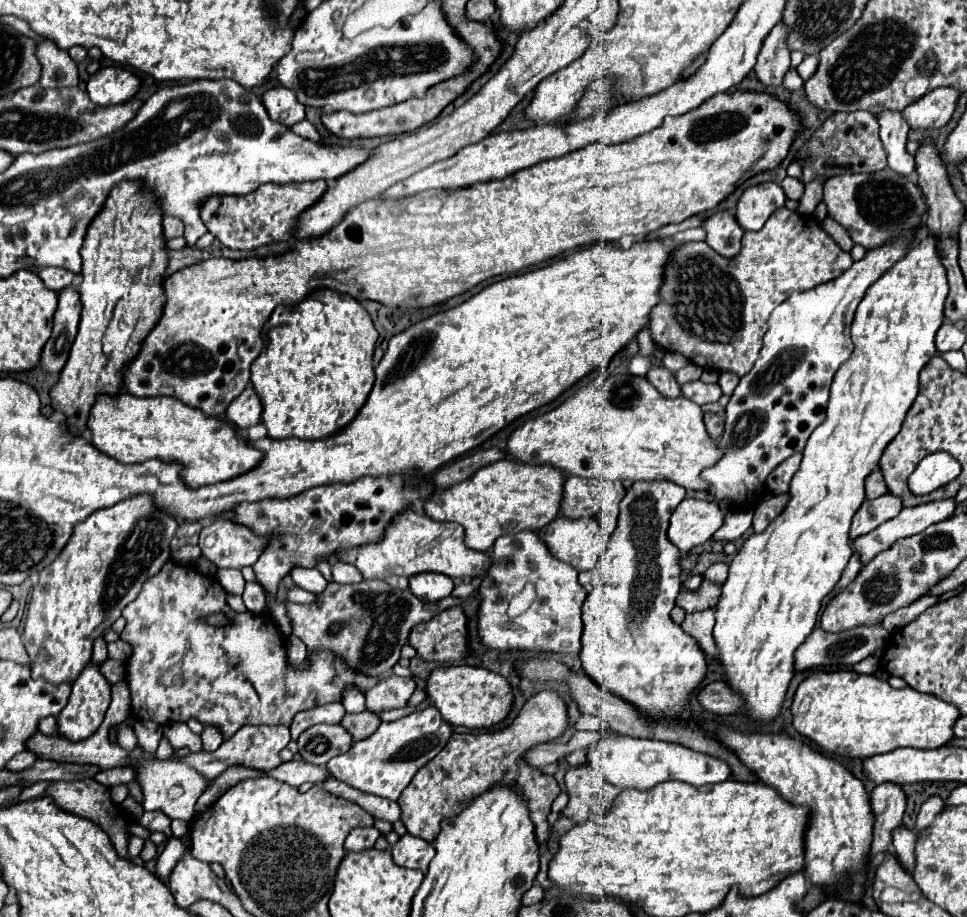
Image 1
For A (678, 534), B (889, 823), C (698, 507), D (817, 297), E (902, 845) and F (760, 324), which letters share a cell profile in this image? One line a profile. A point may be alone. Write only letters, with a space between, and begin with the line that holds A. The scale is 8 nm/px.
A C
B
D
E
F

